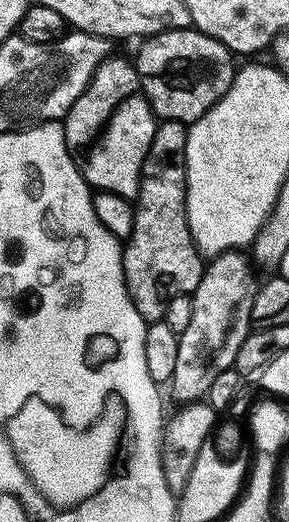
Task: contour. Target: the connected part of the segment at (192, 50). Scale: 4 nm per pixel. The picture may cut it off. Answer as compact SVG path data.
M181 27L149 36L143 43L146 44L139 49L138 56L133 56L132 62L141 76L142 91L159 120L195 123L228 93L228 85L234 80L236 59L220 41L200 30Z

